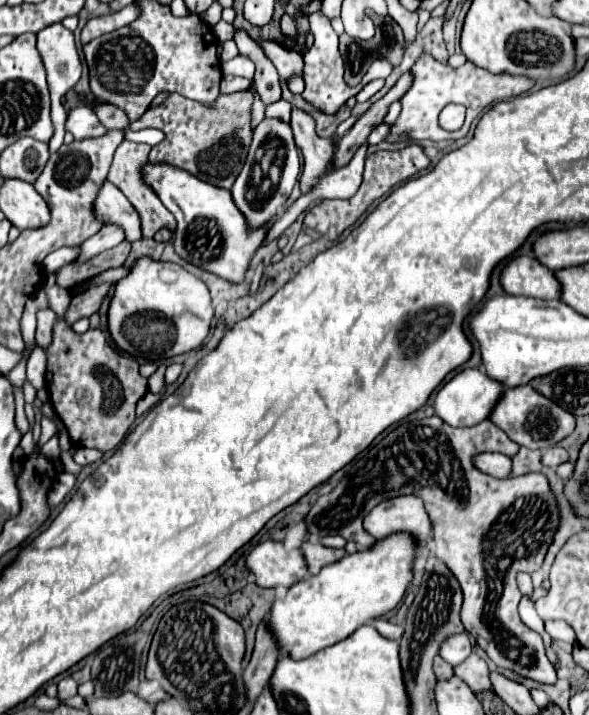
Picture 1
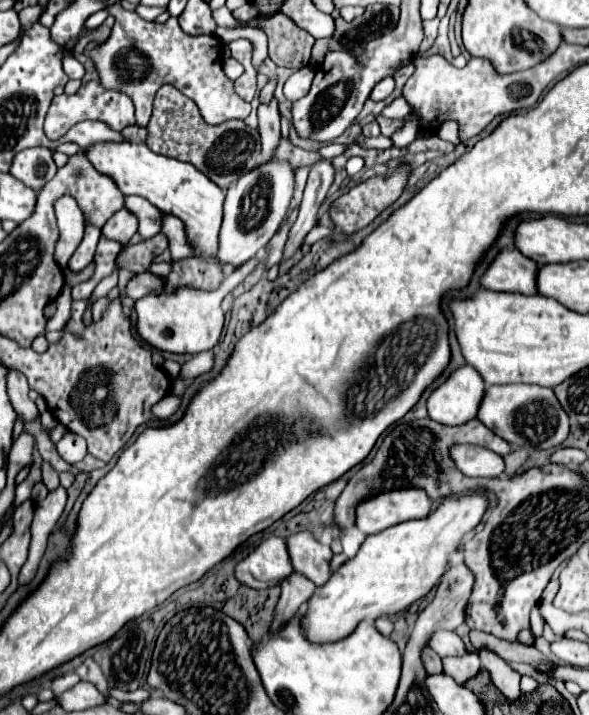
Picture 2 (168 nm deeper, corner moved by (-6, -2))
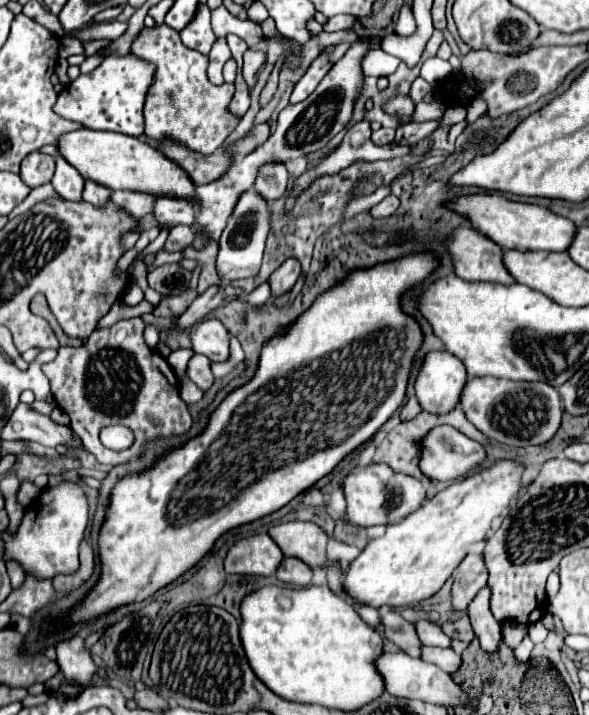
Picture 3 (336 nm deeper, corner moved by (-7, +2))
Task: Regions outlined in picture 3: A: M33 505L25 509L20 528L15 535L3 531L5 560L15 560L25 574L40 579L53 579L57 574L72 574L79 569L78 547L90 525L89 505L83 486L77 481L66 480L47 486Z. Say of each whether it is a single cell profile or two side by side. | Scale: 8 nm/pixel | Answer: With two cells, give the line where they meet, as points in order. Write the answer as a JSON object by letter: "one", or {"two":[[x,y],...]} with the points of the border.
{"A":"one"}

